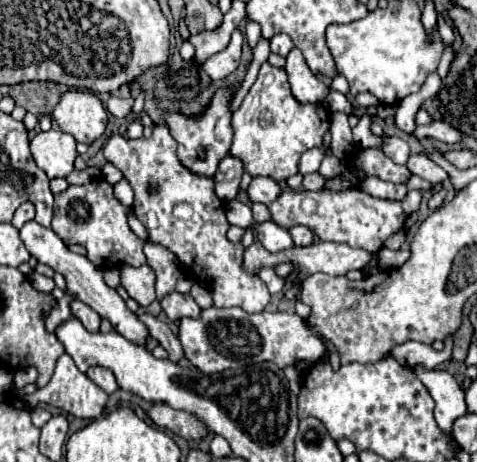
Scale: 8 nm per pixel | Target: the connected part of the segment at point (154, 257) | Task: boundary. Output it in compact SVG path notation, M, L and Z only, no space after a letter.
M146 243L144 253L148 257L148 265L156 273L156 297L160 299L164 297L164 293L174 291L176 277L180 275L178 257L164 245L156 245L156 243Z

